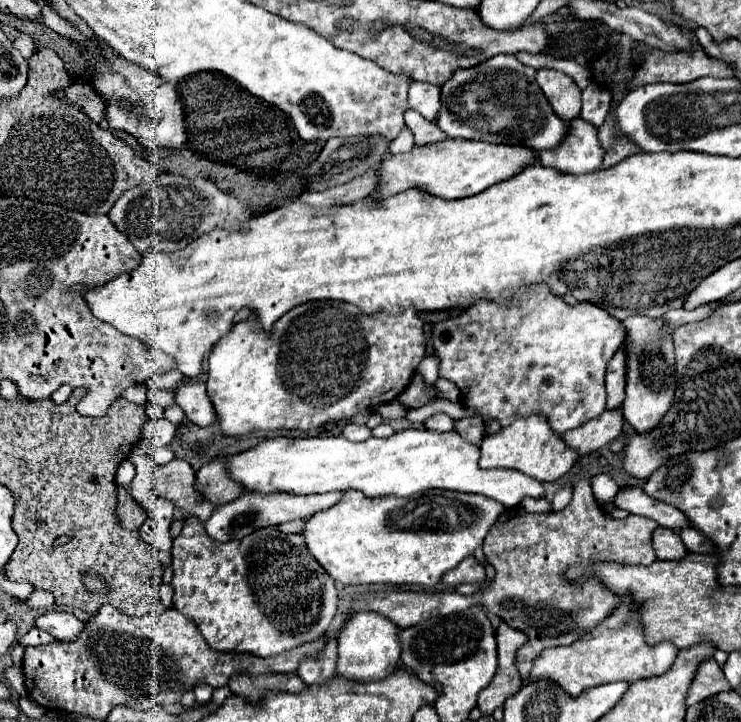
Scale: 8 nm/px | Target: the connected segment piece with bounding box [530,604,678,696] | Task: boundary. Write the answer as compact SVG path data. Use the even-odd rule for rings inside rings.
M622 604L612 616L602 620L592 632L584 634L578 640L578 644L544 650L534 662L530 680L548 678L560 684L570 696L578 696L584 688L608 682L618 682L618 680L636 682L642 678L662 676L672 668L676 654L678 648L674 648L674 644L656 644L656 646L646 644L646 640L642 638L642 624L638 620L638 610L626 608Z

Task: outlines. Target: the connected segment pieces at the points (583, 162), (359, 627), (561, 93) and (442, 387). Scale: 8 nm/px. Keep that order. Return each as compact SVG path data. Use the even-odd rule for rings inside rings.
M582 118L570 122L568 136L558 148L544 150L538 156L542 166L550 166L568 174L594 172L602 166L602 158L604 150L596 138L594 126Z
M356 612L338 634L338 674L356 682L366 680L382 680L388 672L392 672L400 662L398 652L398 632L386 616L378 616L376 612Z
M538 68L536 82L558 118L574 120L580 116L580 88L568 74L550 68Z
M440 378L440 380L436 382L436 388L438 388L438 396L442 396L442 398L448 398L448 400L452 400L452 402L460 400L458 386L456 386L456 384L452 384L452 382L448 382L448 380Z

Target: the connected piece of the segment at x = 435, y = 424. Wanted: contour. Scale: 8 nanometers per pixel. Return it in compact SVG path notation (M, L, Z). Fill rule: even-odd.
M434 414L434 416L430 416L426 422L424 422L424 426L428 428L428 430L438 430L438 432L446 432L446 430L452 430L454 426L452 426L452 418L448 416L448 414Z

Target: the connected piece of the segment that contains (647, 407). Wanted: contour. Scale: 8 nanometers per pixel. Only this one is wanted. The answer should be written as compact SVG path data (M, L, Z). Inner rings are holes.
M710 302L710 304L698 306L694 310L678 308L678 310L666 312L666 316L662 316L658 320L650 320L646 316L630 316L624 320L626 332L628 332L626 340L624 340L624 346L628 350L628 374L626 374L626 398L622 404L622 412L624 412L626 422L632 424L638 434L650 432L662 420L662 416L666 416L666 412L670 410L670 404L674 400L674 390L676 390L674 348L672 348L670 336L658 338L660 326L664 322L668 322L670 328L676 330L682 324L704 320L720 306L722 306L722 302Z

